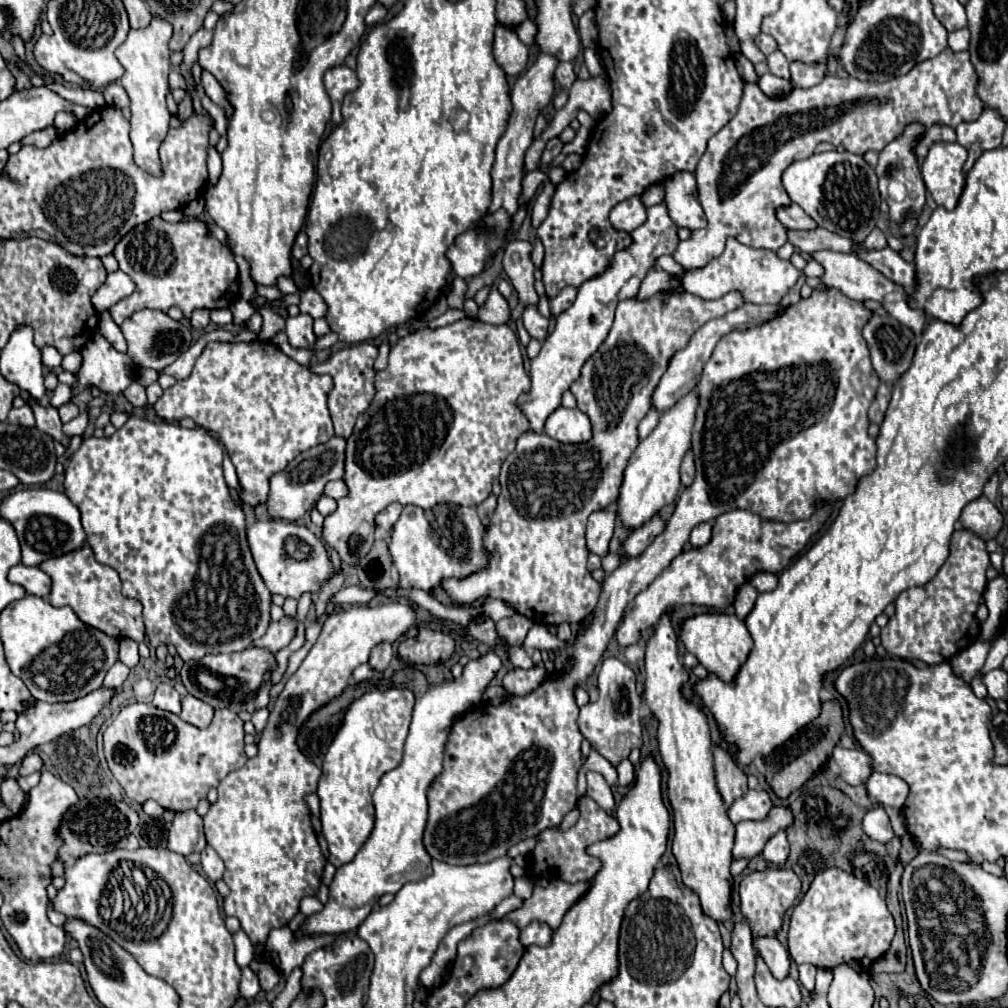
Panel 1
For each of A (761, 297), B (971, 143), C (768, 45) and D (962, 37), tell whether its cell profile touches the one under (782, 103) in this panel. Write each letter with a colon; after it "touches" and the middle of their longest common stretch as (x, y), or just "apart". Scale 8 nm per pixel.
A: touches (723, 249)
B: touches (970, 120)
C: apart
D: touches (956, 51)

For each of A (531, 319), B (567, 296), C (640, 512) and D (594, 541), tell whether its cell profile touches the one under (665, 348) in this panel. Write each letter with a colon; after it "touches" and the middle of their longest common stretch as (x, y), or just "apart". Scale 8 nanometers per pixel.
A: apart
B: apart
C: touches (624, 470)
D: touches (586, 526)

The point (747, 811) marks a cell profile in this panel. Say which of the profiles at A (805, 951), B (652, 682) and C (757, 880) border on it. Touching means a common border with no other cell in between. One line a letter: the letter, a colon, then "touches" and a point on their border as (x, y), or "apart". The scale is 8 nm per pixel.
A: apart
B: touches (729, 817)
C: apart

